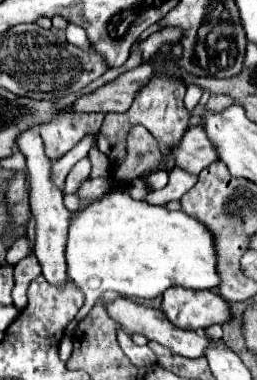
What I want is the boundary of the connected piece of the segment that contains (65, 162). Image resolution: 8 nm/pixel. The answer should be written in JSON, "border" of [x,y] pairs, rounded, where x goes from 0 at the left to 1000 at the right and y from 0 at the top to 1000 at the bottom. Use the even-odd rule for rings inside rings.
{"border":[[[339,355],[339,361],[315,366],[315,382],[292,382],[292,387],[284,387],[276,397],[261,397],[245,413],[230,413],[222,424],[206,424],[206,434],[198,434],[198,482],[206,482],[222,497],[245,503],[261,455],[276,450],[276,439],[284,439],[307,418],[323,418],[323,413],[346,403],[346,392],[354,392],[362,382],[370,382],[370,366],[362,366],[354,355]]]}

